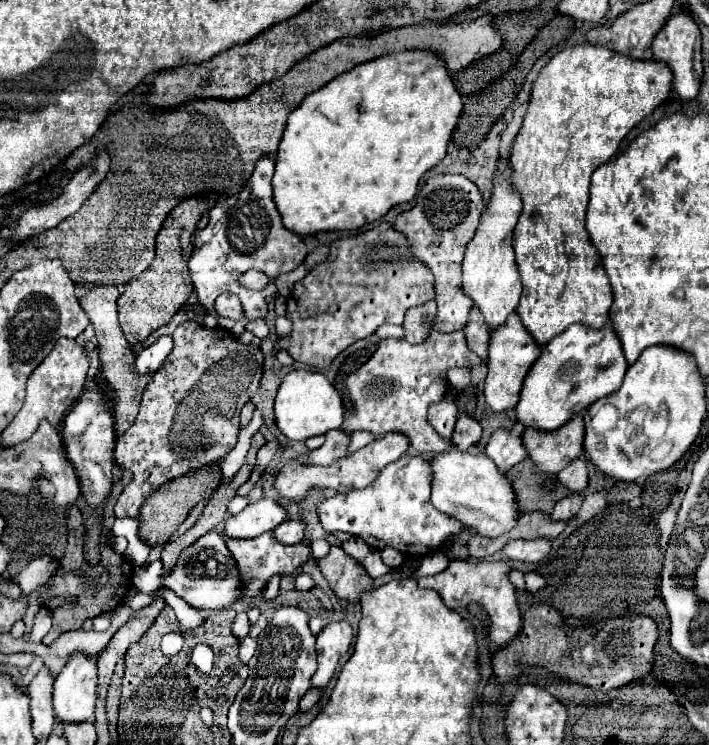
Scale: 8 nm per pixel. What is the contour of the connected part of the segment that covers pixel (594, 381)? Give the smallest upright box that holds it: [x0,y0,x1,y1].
[517,324,629,430]

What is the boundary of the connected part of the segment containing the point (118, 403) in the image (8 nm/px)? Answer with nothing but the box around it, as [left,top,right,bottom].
[79,286,151,436]

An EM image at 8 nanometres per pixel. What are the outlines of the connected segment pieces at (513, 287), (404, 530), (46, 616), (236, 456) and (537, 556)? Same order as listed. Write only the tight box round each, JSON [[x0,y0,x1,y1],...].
[[461,152,521,330],[319,456,463,556],[31,606,51,642],[219,410,263,484],[503,538,551,562]]

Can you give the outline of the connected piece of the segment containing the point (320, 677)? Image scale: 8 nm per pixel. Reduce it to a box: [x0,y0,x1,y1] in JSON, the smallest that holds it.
[311,620,353,688]

